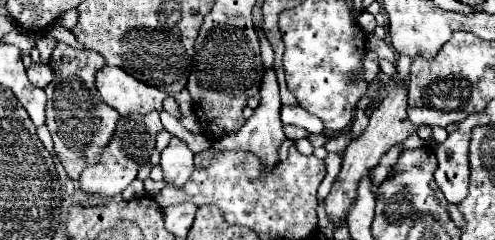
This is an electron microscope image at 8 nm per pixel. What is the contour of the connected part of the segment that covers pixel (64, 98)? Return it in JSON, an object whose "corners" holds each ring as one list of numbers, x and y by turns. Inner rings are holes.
{"corners":[[58,43,52,53,50,69,54,73,54,81,44,89,48,95,46,127,54,139,58,159,72,179,78,179,88,165,100,161,102,151,108,147,120,119,118,111,106,107,94,85,100,67,104,67,104,59,90,49,76,51,64,43]]}

